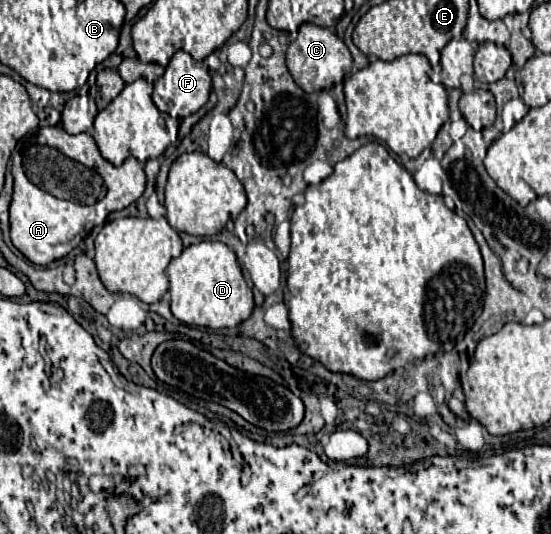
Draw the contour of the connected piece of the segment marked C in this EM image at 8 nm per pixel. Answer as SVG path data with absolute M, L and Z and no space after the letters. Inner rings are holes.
M303 24L297 38L289 44L287 68L299 88L305 92L321 92L343 83L345 74L351 70L351 54L343 40L339 40L331 30L317 24Z

